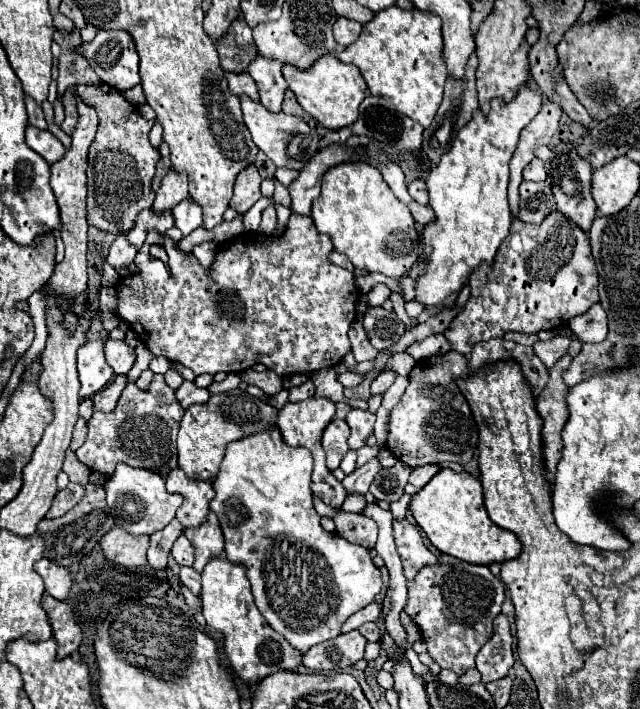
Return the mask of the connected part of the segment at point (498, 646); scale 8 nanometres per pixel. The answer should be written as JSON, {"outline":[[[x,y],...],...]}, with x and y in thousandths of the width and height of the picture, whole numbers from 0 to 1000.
{"outline":[[[780,866],[770,880],[770,897],[755,908],[745,925],[745,945],[755,953],[755,965],[767,959],[780,959],[792,953],[798,945],[805,928],[802,928],[802,897],[795,872],[789,866]]]}

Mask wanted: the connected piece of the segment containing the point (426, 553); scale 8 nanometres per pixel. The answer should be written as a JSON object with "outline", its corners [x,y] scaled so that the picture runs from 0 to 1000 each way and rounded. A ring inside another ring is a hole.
{"outline":[[[614,733],[614,756],[620,779],[630,793],[630,810],[636,821],[648,818],[648,810],[661,798],[683,795],[683,784],[661,767],[655,748],[636,733]]]}

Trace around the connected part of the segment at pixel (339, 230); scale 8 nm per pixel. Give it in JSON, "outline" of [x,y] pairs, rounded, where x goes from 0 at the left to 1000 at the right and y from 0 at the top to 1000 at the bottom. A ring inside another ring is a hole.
{"outline":[[[570,228],[520,234],[502,260],[502,276],[489,285],[489,313],[511,330],[527,355],[539,358],[555,378],[627,392],[655,367],[658,336],[639,293],[617,279],[589,237]]]}

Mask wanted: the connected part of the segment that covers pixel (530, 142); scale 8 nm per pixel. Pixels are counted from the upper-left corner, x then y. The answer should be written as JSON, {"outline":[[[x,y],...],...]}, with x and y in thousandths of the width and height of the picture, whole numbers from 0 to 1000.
{"outline":[[[855,144],[845,150],[842,161],[814,183],[814,195],[811,195],[811,206],[798,223],[798,254],[795,254],[795,293],[798,293],[798,305],[808,307],[811,299],[811,260],[817,257],[817,237],[833,226],[836,212],[842,206],[861,203],[867,186],[870,186],[870,175],[877,166],[877,152],[873,147]]]}

